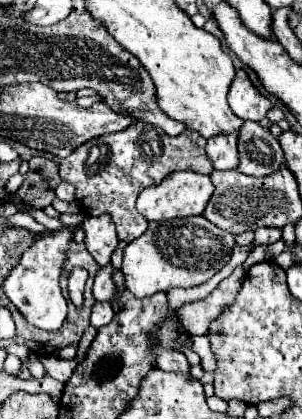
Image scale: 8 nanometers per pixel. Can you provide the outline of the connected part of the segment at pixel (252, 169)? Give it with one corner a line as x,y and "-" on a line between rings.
246,121
238,133
240,165
238,171
252,177
266,177
282,167
282,149
270,129

